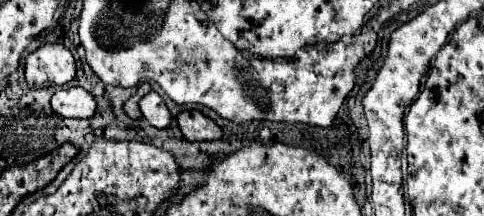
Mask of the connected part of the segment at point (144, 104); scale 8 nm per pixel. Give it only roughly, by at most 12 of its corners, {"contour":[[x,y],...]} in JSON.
{"contour":[[154,90],[140,100],[142,116],[156,128],[166,128],[170,110]]}

